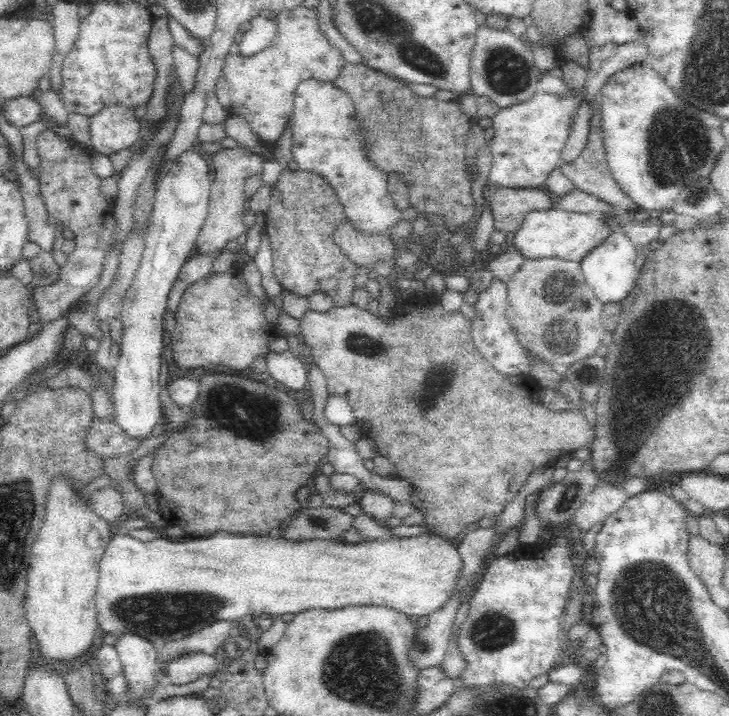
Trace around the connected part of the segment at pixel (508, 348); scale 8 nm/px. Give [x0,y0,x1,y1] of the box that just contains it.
[471,275,528,374]

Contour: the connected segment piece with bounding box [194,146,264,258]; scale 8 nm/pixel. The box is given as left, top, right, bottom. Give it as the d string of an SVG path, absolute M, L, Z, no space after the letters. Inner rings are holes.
M242 146L222 149L211 155L210 160L212 160L216 177L209 190L210 196L202 226L195 238L194 252L198 258L218 258L234 240L250 232L250 228L242 221L242 214L247 211L247 199L243 190L244 178L252 174L260 174L264 163L257 154L246 153Z

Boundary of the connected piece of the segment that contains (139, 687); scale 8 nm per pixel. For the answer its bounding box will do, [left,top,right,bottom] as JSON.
[115,632,156,698]

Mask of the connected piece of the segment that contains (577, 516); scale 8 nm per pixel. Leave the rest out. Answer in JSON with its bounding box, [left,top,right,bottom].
[572,480,628,534]

